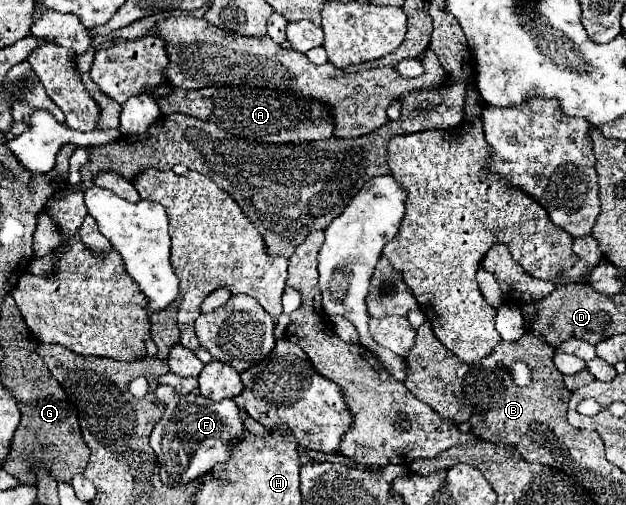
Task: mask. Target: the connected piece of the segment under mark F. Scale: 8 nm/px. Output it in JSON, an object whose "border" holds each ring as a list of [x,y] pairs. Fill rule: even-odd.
{"border":[[[157,386],[155,396],[165,406],[165,412],[151,432],[151,448],[155,450],[161,468],[161,482],[169,488],[181,488],[207,474],[215,464],[227,460],[229,448],[225,442],[243,436],[239,406],[229,398],[215,402],[195,392],[177,396],[171,386]]]}

